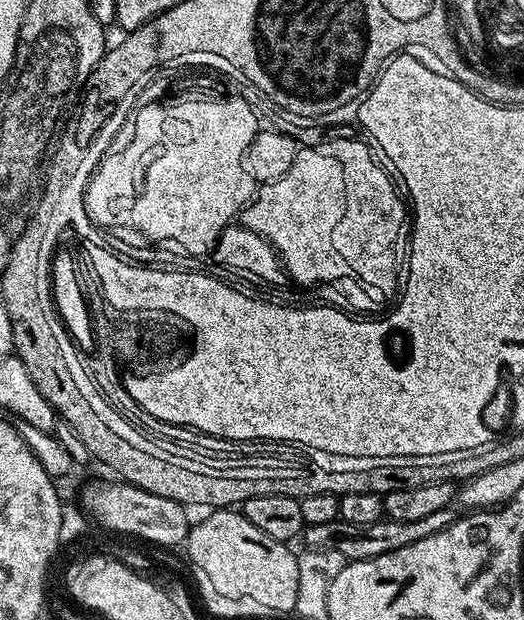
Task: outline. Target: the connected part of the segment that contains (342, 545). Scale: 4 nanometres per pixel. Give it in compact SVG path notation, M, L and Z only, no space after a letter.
M454 507L442 508L434 514L429 514L426 518L421 518L416 522L397 522L382 518L377 523L361 525L344 522L335 519L325 524L306 525L301 534L304 545L310 548L337 550L349 562L352 560L368 560L379 557L381 554L392 553L393 550L403 546L412 545L413 542L429 538L429 535L439 533L454 524L457 519L457 512Z

